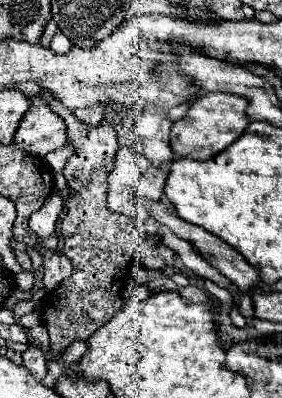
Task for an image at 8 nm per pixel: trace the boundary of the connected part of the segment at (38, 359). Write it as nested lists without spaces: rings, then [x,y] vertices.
[[[31,344],[31,346],[23,352],[23,364],[25,364],[25,368],[27,368],[35,378],[39,378],[39,380],[45,378],[45,374],[47,374],[45,354],[43,354],[43,350],[39,350],[37,346]]]

